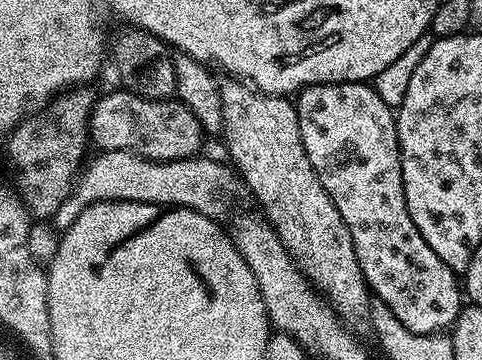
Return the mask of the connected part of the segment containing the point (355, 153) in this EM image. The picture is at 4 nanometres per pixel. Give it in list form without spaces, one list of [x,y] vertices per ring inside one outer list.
[[[369,82],[308,84],[296,93],[295,103],[303,150],[307,150],[307,158],[311,158],[311,166],[315,166],[319,182],[323,182],[323,190],[327,190],[331,202],[335,202],[335,210],[339,210],[351,230],[351,242],[355,242],[355,254],[370,293],[417,336],[435,336],[452,329],[463,307],[463,288],[458,273],[449,269],[443,258],[423,242],[423,234],[419,234],[415,222],[411,222],[403,190],[401,147],[397,141],[394,109],[379,98]]]

